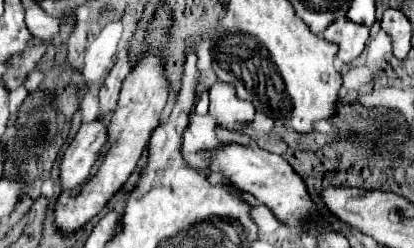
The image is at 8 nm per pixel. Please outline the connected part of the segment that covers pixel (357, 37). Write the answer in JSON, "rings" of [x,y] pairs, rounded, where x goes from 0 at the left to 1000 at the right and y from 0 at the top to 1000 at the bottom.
{"rings":[[[814,73],[790,105],[780,129],[780,153],[790,169],[819,177],[814,234],[833,258],[853,250],[882,194],[882,169],[891,153],[891,113],[862,89],[848,89],[843,73]]]}

